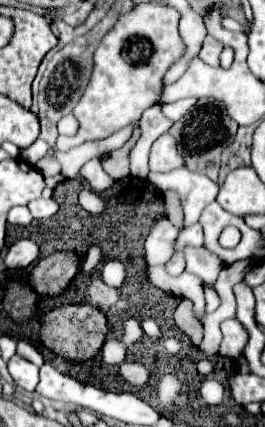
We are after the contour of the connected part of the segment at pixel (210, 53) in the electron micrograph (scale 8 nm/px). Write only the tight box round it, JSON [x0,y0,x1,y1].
[200,35,222,67]

